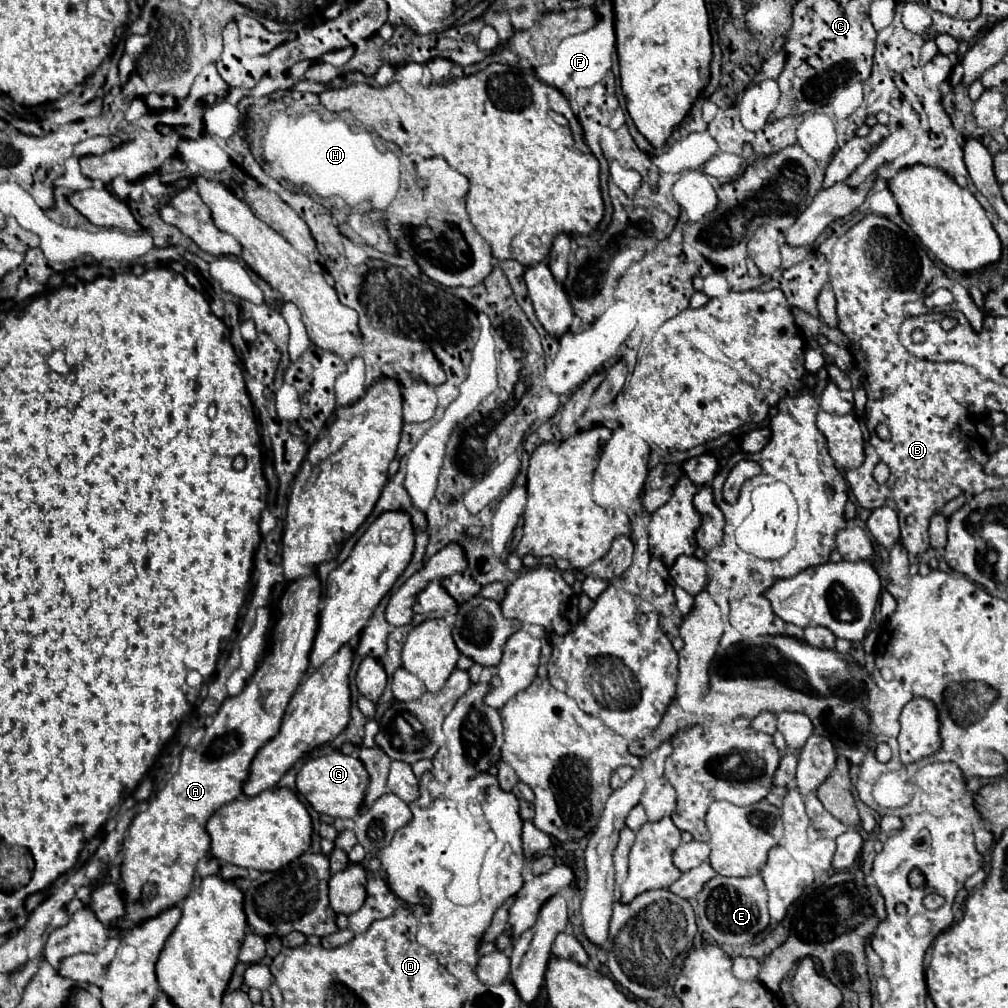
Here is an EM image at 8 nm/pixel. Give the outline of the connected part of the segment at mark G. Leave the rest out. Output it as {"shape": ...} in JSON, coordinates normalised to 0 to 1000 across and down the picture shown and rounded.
{"shape":[[[328,746],[324,750],[311,752],[303,756],[295,768],[295,784],[301,788],[301,792],[316,808],[326,808],[330,812],[354,812],[356,810],[356,798],[360,794],[364,776],[366,776],[364,764],[352,746],[350,748]]]}

